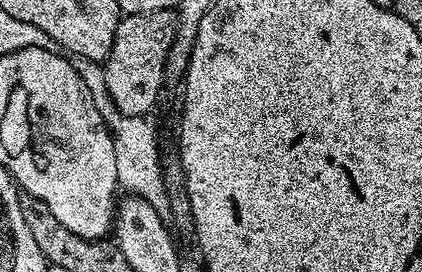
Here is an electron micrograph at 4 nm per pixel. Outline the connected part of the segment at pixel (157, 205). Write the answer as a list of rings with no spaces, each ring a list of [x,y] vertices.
[[[76,58],[73,65],[84,84],[87,85],[87,90],[91,93],[92,102],[95,104],[95,110],[99,112],[102,123],[113,135],[118,185],[128,195],[138,196],[145,202],[149,202],[162,218],[168,217],[170,204],[163,185],[163,162],[162,159],[159,160],[159,134],[156,124],[151,120],[152,117],[131,117],[119,112],[107,90],[105,69],[100,63],[89,61],[86,58]]]

